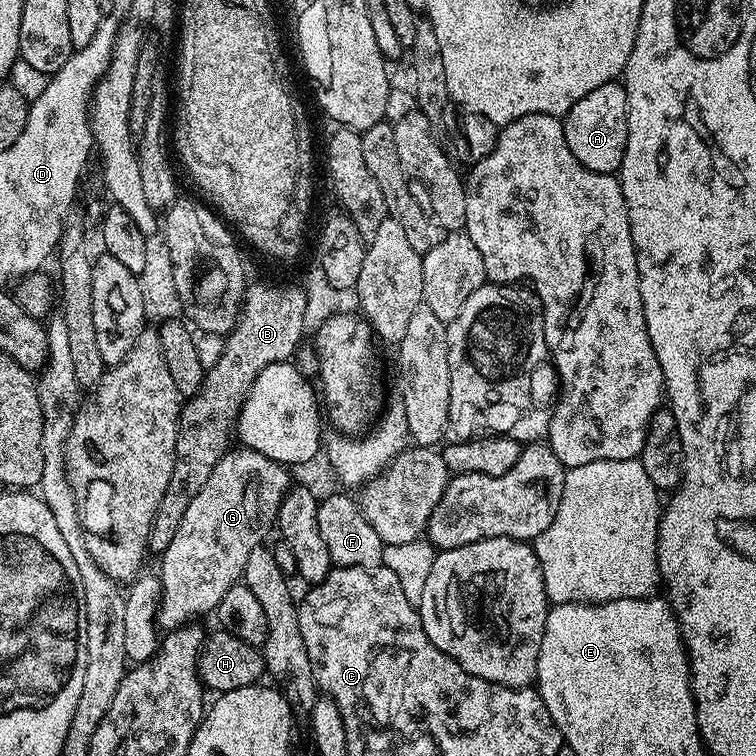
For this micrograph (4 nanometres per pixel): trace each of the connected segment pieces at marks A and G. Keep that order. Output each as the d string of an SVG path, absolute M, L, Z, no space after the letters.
M613 82L598 86L598 90L590 90L586 98L578 98L574 106L562 117L564 133L566 134L566 146L570 146L570 154L586 166L586 170L594 170L598 174L607 176L619 173L622 166L622 158L626 154L626 138L628 137L628 99L623 83Z
M243 446L233 447L221 458L218 466L214 466L210 478L206 478L206 486L202 486L194 502L186 506L186 514L182 514L182 523L178 525L174 538L170 538L170 546L166 546L159 557L160 598L156 622L161 629L182 628L199 621L199 616L207 612L208 615L215 613L218 602L222 602L222 594L243 577L246 558L267 541L264 539L268 531L273 531L280 503L290 487L288 472L285 465L266 458L266 454L258 454L253 448Z

